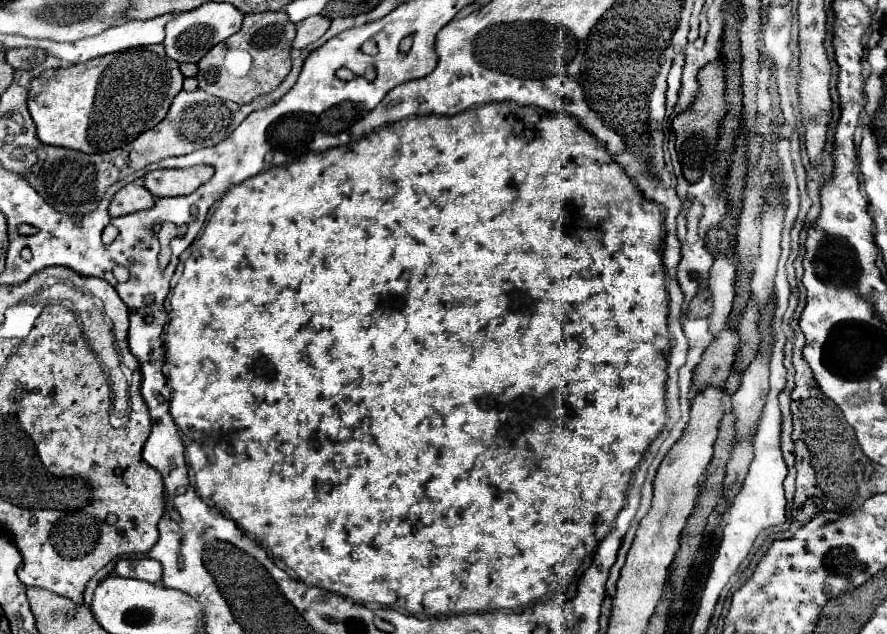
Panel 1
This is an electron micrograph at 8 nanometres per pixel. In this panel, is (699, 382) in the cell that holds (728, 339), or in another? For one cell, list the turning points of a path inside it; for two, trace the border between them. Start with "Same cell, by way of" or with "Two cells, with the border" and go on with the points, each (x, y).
Same cell, by way of (709, 361)

